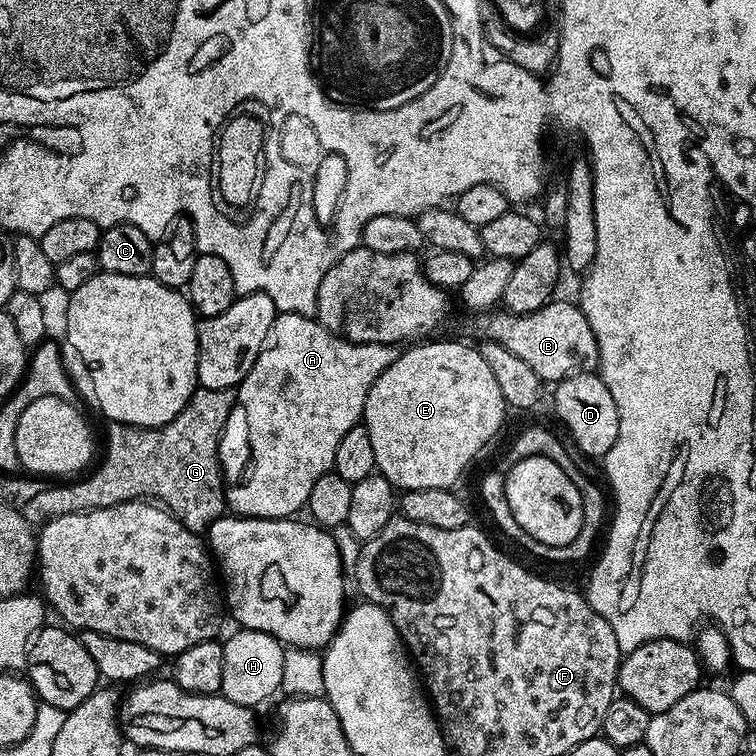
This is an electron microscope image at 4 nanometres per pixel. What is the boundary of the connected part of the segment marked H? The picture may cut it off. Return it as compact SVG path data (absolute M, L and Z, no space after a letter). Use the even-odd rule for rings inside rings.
M240 628L229 640L223 641L223 646L222 686L219 695L238 706L255 709L256 704L270 699L275 692L281 691L282 658L286 648L280 641L265 632Z

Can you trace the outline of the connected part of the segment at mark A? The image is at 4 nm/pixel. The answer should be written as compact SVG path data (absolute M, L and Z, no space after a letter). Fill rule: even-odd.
M281 312L277 315L272 329L268 332L268 343L258 354L250 374L238 386L238 405L246 410L247 425L250 432L250 454L251 465L246 475L239 483L233 483L226 492L226 508L229 513L237 516L249 516L250 518L266 518L267 520L283 520L297 515L296 512L305 507L310 498L310 490L322 474L334 469L334 454L338 454L338 446L342 438L355 424L361 423L366 406L366 398L370 394L370 386L385 372L388 367L399 358L401 349L394 344L356 344L352 340L346 340L343 336L331 332L328 328L321 326L319 320L311 316L299 316L293 312Z

